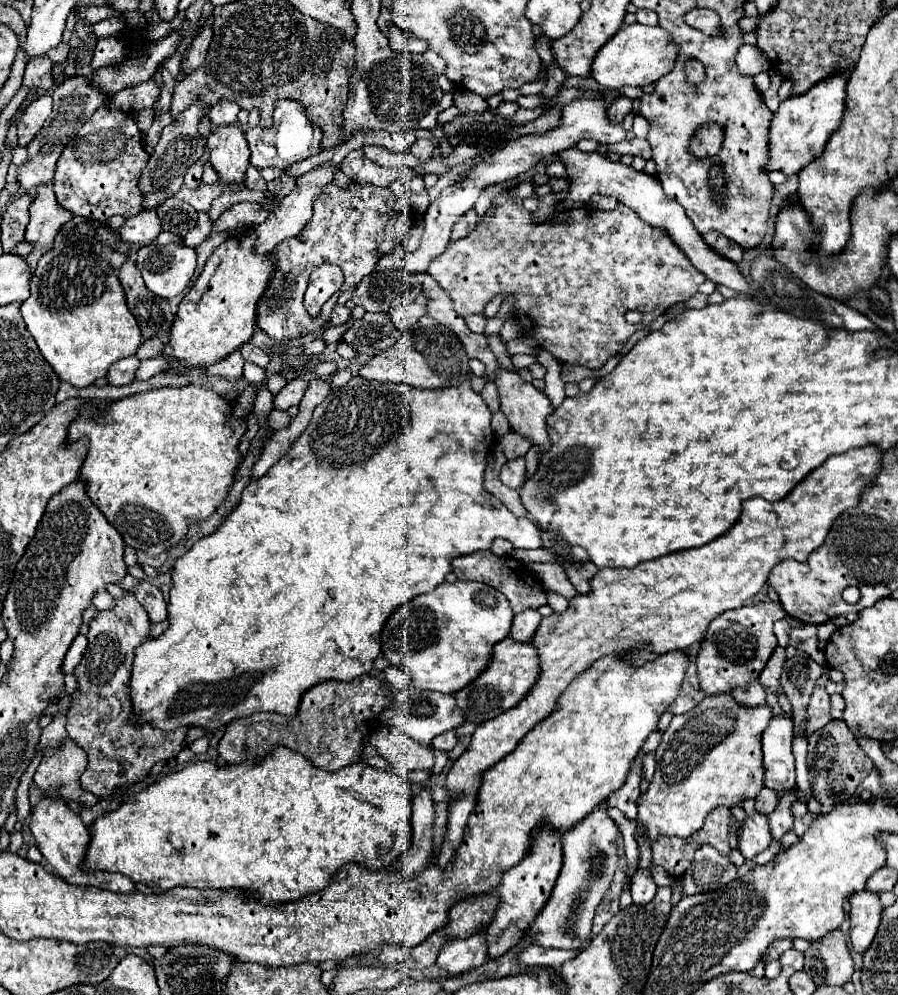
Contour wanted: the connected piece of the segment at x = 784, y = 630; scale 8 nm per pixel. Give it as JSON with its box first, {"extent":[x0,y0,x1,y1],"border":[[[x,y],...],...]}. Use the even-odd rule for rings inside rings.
{"extent":[775,619,791,647],"border":[[[779,619],[775,623],[775,635],[777,635],[777,643],[781,647],[785,647],[785,643],[789,643],[789,631],[791,631],[791,625],[785,619]]]}

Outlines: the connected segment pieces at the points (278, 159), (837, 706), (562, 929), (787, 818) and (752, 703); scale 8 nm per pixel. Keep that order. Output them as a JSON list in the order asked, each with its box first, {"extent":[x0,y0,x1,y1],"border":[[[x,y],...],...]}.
[{"extent":[243,99,323,169],"border":[[[287,99],[277,101],[273,111],[273,125],[269,129],[261,129],[261,125],[243,127],[243,133],[251,149],[251,165],[257,169],[263,169],[263,167],[287,169],[307,157],[317,155],[321,151],[321,139],[323,139],[321,127],[309,121],[305,107],[299,101],[287,101]]]},{"extent":[831,693,845,719],"border":[[[839,693],[831,695],[831,717],[833,719],[841,719],[843,709],[845,709],[845,699]]]},{"extent":[523,809,619,949],"border":[[[595,809],[575,827],[563,831],[563,869],[557,877],[555,889],[523,939],[555,949],[579,949],[591,939],[591,923],[597,905],[607,895],[613,873],[617,869],[617,837],[619,829],[605,809]]]},{"extent":[769,789,801,839],"border":[[[795,789],[793,793],[777,793],[779,795],[779,803],[775,807],[775,811],[769,815],[769,827],[773,833],[773,839],[781,839],[785,833],[791,831],[795,815],[791,811],[793,803],[797,803],[801,799],[799,789]]]},{"extent":[733,683,767,709],"border":[[[753,683],[747,689],[735,689],[733,697],[735,697],[735,701],[739,705],[745,705],[749,709],[757,707],[757,705],[767,705],[767,701],[765,701],[765,689],[761,687],[761,683]]]}]

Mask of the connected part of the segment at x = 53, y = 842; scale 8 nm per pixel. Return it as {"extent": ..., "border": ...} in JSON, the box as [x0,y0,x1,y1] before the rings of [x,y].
{"extent":[31,797,135,893],"border":[[[43,797],[33,811],[31,833],[37,841],[37,847],[43,855],[43,859],[45,859],[47,867],[55,875],[63,877],[65,881],[69,881],[73,885],[91,885],[91,887],[107,889],[107,891],[113,891],[113,893],[133,893],[135,891],[135,883],[129,881],[129,877],[125,877],[125,875],[105,873],[103,869],[85,869],[85,853],[87,853],[87,847],[89,847],[89,841],[91,841],[91,833],[83,825],[79,815],[69,811],[65,801]]]}

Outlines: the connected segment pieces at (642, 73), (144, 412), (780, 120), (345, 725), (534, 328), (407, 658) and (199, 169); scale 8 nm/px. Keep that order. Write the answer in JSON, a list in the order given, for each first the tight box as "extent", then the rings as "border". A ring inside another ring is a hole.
[{"extent":[591,25,677,91],"border":[[[629,25],[621,27],[595,55],[591,65],[591,77],[605,89],[619,91],[623,87],[645,87],[659,81],[673,69],[677,57],[677,47],[671,43],[671,37],[661,27]]]},{"extent":[67,385,247,557],"border":[[[187,385],[187,387],[179,387],[179,389],[175,389],[175,387],[151,389],[151,391],[129,395],[125,399],[117,399],[113,403],[107,401],[107,403],[101,403],[101,405],[97,405],[95,401],[85,401],[79,407],[77,419],[67,429],[67,443],[75,443],[81,437],[89,439],[89,453],[87,453],[87,459],[85,459],[85,463],[81,467],[81,481],[85,483],[87,497],[91,499],[93,505],[99,507],[99,511],[105,515],[105,519],[123,535],[127,545],[131,545],[135,549],[141,547],[141,551],[145,551],[149,557],[157,557],[157,555],[169,551],[173,545],[177,545],[185,537],[187,527],[191,523],[207,519],[217,509],[217,505],[225,499],[225,495],[227,495],[227,491],[229,491],[229,487],[231,487],[231,483],[235,479],[235,467],[239,463],[237,445],[239,445],[239,439],[241,439],[245,429],[247,429],[247,421],[245,419],[239,419],[239,421],[233,419],[231,417],[231,405],[221,395],[217,395],[215,391],[203,389],[199,385]]]},{"extent":[769,71,847,175],"border":[[[837,71],[827,79],[815,83],[807,93],[781,101],[769,127],[769,151],[771,151],[769,171],[781,169],[787,175],[797,175],[805,165],[809,165],[823,153],[829,137],[837,131],[837,127],[843,121],[845,95],[847,95],[845,89],[847,89],[847,71]]]},{"extent":[217,675,391,769],"border":[[[361,675],[347,683],[323,681],[303,693],[295,717],[257,711],[249,717],[231,721],[217,749],[225,763],[235,765],[269,753],[273,745],[285,745],[321,769],[341,769],[361,759],[363,735],[367,729],[373,729],[375,715],[389,705],[391,697],[389,685],[371,675]]]},{"extent":[427,195,705,369],"border":[[[497,195],[493,205],[493,215],[485,223],[479,223],[467,237],[451,241],[445,253],[431,261],[427,271],[449,293],[461,317],[483,313],[483,307],[495,293],[513,293],[523,335],[537,339],[539,347],[561,363],[599,369],[609,357],[623,349],[635,331],[645,329],[675,303],[693,297],[697,287],[705,281],[705,275],[693,269],[691,261],[661,229],[641,223],[641,219],[621,203],[613,211],[593,211],[591,207],[565,209],[539,225],[531,223],[531,213],[525,211],[521,203],[507,201],[505,195]],[[627,311],[639,311],[643,321],[629,325],[623,317]]]},{"extent":[381,581,513,693],"border":[[[473,581],[441,583],[433,593],[415,597],[389,617],[381,653],[391,665],[409,671],[417,689],[455,693],[485,669],[491,647],[509,635],[511,621],[513,611],[501,591]]]},{"extent":[185,161,203,187],"border":[[[203,161],[193,163],[187,173],[185,173],[185,185],[187,187],[197,187],[201,183],[201,175],[203,175]]]}]

